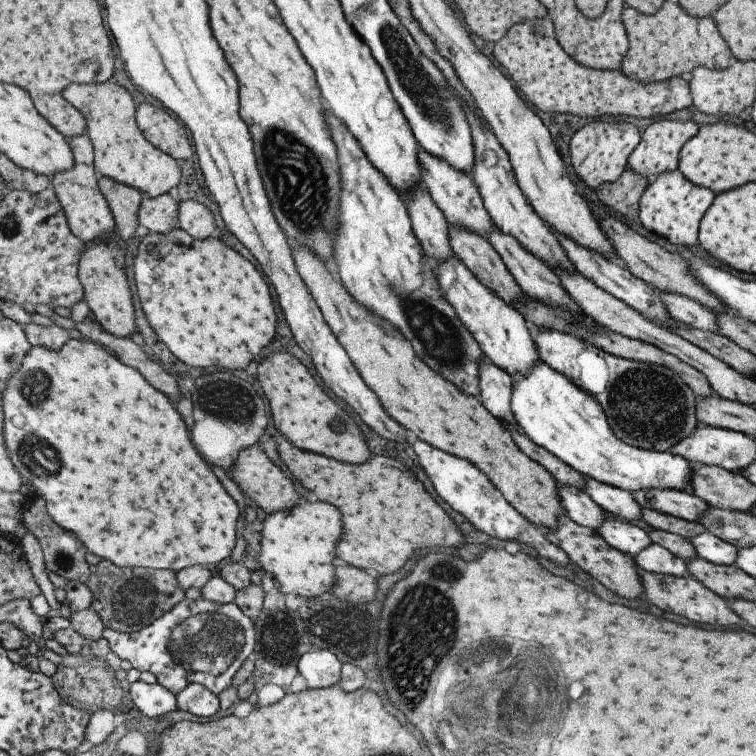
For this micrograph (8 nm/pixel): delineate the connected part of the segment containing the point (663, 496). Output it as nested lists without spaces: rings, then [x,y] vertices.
[[[641,489],[631,494],[642,509],[651,509],[686,521],[698,521],[709,508],[707,503],[687,491]]]

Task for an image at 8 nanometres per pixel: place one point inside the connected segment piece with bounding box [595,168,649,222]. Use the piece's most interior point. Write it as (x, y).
(622, 195)

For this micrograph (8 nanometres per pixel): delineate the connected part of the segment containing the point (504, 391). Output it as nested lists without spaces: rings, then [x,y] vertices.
[[[482,360],[478,368],[479,398],[481,404],[497,420],[515,425],[510,411],[510,396],[512,393],[512,378],[500,368],[487,360]]]

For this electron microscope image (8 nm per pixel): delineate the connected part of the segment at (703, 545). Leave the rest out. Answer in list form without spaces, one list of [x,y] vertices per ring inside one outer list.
[[[709,531],[702,532],[689,540],[696,556],[714,565],[733,565],[738,548],[728,542],[719,540]]]

